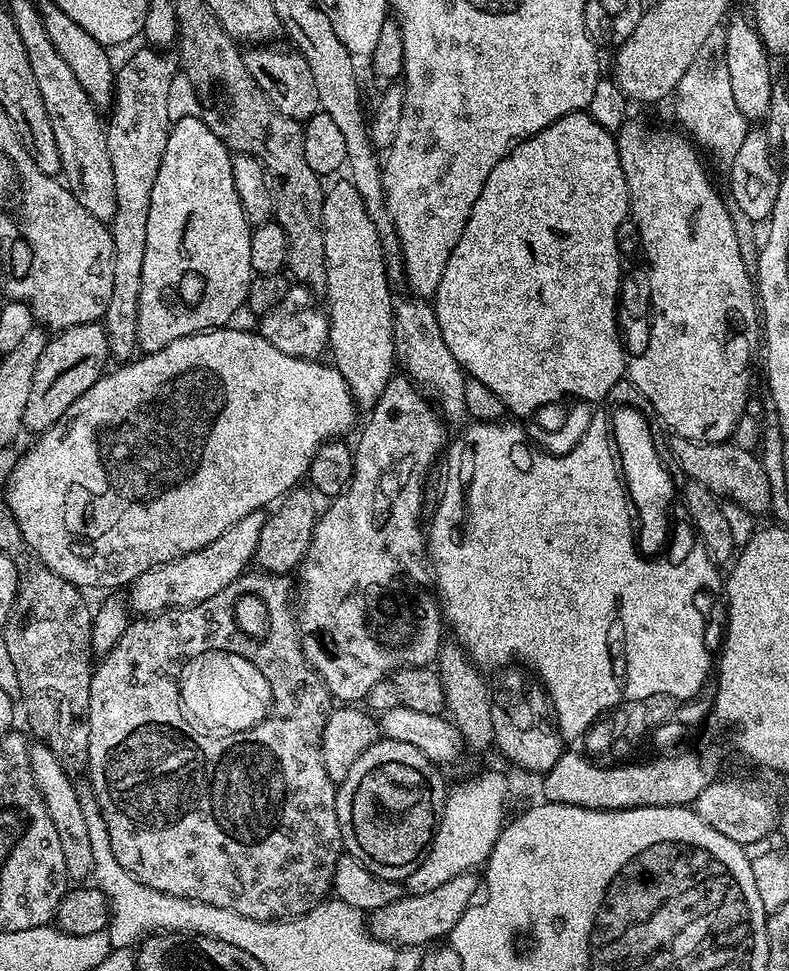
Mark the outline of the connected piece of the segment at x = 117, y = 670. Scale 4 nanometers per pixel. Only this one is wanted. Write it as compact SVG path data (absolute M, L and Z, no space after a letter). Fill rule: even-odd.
M248 570L235 579L225 590L219 591L206 601L186 606L185 608L165 608L162 612L153 612L143 618L133 619L126 626L126 634L118 638L118 646L106 655L99 657L92 669L90 682L90 710L88 725L88 768L87 783L92 785L100 813L104 816L106 826L110 830L108 846L114 850L114 858L139 882L147 888L165 892L178 898L206 902L210 906L222 906L230 910L238 910L238 914L246 914L246 918L255 920L281 921L298 916L305 916L314 906L323 904L332 892L332 875L344 852L344 839L340 837L338 826L338 810L336 809L336 790L338 785L326 774L326 766L322 756L322 734L326 722L334 707L334 698L328 687L322 682L320 675L306 659L303 649L303 635L299 629L299 621L290 596L294 594L294 582L287 575L276 575L259 570ZM247 593L255 593L263 597L270 607L269 632L265 638L254 639L240 631L233 618L233 610L239 597ZM210 650L226 650L237 653L250 660L265 676L271 686L272 706L269 714L260 724L240 731L229 731L227 734L204 734L196 736L193 721L186 715L180 701L180 678L184 665L191 659Z

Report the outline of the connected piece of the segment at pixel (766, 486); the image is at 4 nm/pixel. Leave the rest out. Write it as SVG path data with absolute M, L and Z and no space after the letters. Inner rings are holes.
M677 435L672 440L670 448L674 454L673 459L681 466L687 479L700 482L718 498L734 501L755 516L761 516L770 510L770 482L757 453L733 441L700 444Z

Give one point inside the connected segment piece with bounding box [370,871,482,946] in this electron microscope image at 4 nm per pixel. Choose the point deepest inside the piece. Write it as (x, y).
(414, 919)

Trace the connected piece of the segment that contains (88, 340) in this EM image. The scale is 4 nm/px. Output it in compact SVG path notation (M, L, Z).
M103 323L79 324L57 331L36 363L30 396L26 398L26 408L22 410L23 427L39 434L54 426L69 406L100 379L106 368L104 363L109 360L109 340Z

